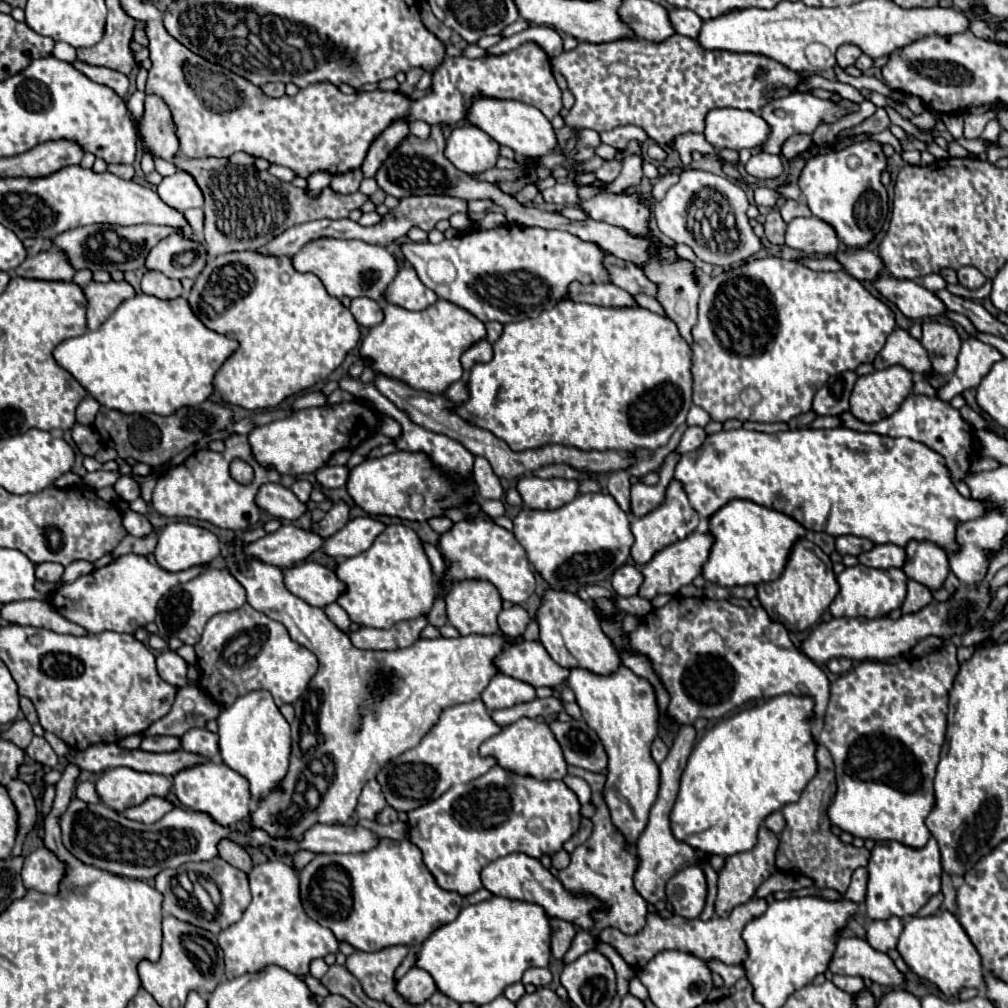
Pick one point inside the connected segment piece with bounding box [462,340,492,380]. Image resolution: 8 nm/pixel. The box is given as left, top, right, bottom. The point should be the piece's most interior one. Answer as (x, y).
(481, 351)

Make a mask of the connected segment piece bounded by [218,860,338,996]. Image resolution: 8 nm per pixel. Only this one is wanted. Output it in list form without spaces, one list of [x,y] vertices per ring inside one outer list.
[[[270,860],[254,866],[252,874],[248,874],[248,880],[252,890],[252,904],[246,908],[240,922],[218,934],[218,944],[224,950],[228,980],[276,964],[292,974],[306,974],[306,984],[310,986],[312,994],[330,994],[316,978],[308,976],[308,964],[314,958],[324,958],[330,952],[338,952],[338,940],[332,930],[320,926],[304,912],[300,902],[298,876],[292,866],[280,860]]]

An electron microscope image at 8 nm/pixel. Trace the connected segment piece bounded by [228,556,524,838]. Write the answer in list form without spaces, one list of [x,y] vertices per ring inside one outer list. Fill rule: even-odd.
[[[248,556],[248,562],[228,564],[230,574],[246,588],[248,604],[276,622],[282,622],[290,634],[290,638],[304,648],[308,648],[318,658],[318,672],[308,684],[308,690],[302,698],[296,700],[296,718],[292,726],[292,758],[290,770],[282,782],[282,792],[272,792],[268,798],[258,802],[256,812],[252,812],[252,826],[264,828],[268,834],[276,838],[294,836],[302,838],[302,832],[308,826],[322,822],[322,824],[336,824],[346,822],[354,816],[354,808],[364,788],[364,782],[376,778],[376,770],[390,762],[392,758],[400,756],[404,750],[410,750],[420,742],[420,738],[436,724],[440,712],[444,708],[478,700],[492,676],[500,670],[494,660],[502,654],[502,650],[510,642],[524,642],[522,636],[510,640],[506,634],[468,634],[458,638],[434,638],[434,640],[416,640],[412,646],[398,648],[398,650],[358,650],[352,646],[346,632],[342,632],[336,624],[328,620],[322,608],[308,606],[304,600],[296,598],[284,586],[282,570],[270,564],[264,564],[256,558]],[[380,670],[388,672],[394,670],[396,686],[392,686],[392,694],[388,690],[376,688],[376,676]],[[322,762],[324,770],[318,772],[314,766]]]

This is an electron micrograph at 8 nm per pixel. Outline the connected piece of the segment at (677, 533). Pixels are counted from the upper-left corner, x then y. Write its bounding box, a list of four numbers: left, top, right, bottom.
[630,478,698,566]

